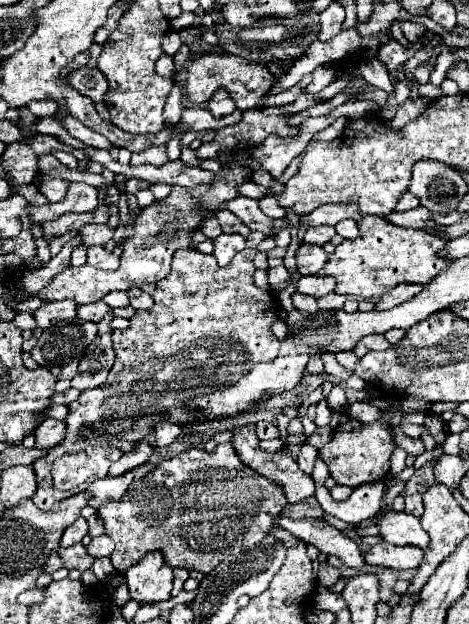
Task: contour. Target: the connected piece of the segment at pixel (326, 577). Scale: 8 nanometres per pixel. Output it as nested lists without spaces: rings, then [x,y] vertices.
[[[321,563],[319,573],[317,573],[319,585],[323,585],[323,587],[327,587],[331,591],[333,585],[339,581],[339,577],[341,577],[341,573],[339,573],[337,567],[329,567],[329,563]]]

